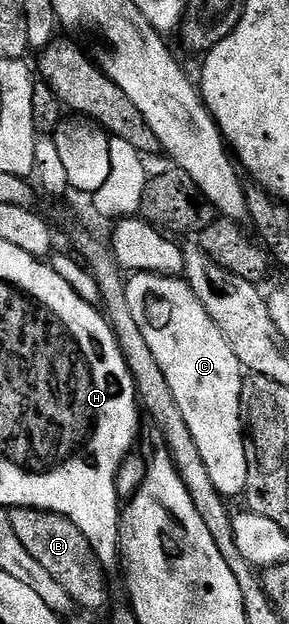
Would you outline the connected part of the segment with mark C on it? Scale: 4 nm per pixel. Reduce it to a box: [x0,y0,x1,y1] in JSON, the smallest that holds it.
[126,272,248,497]

